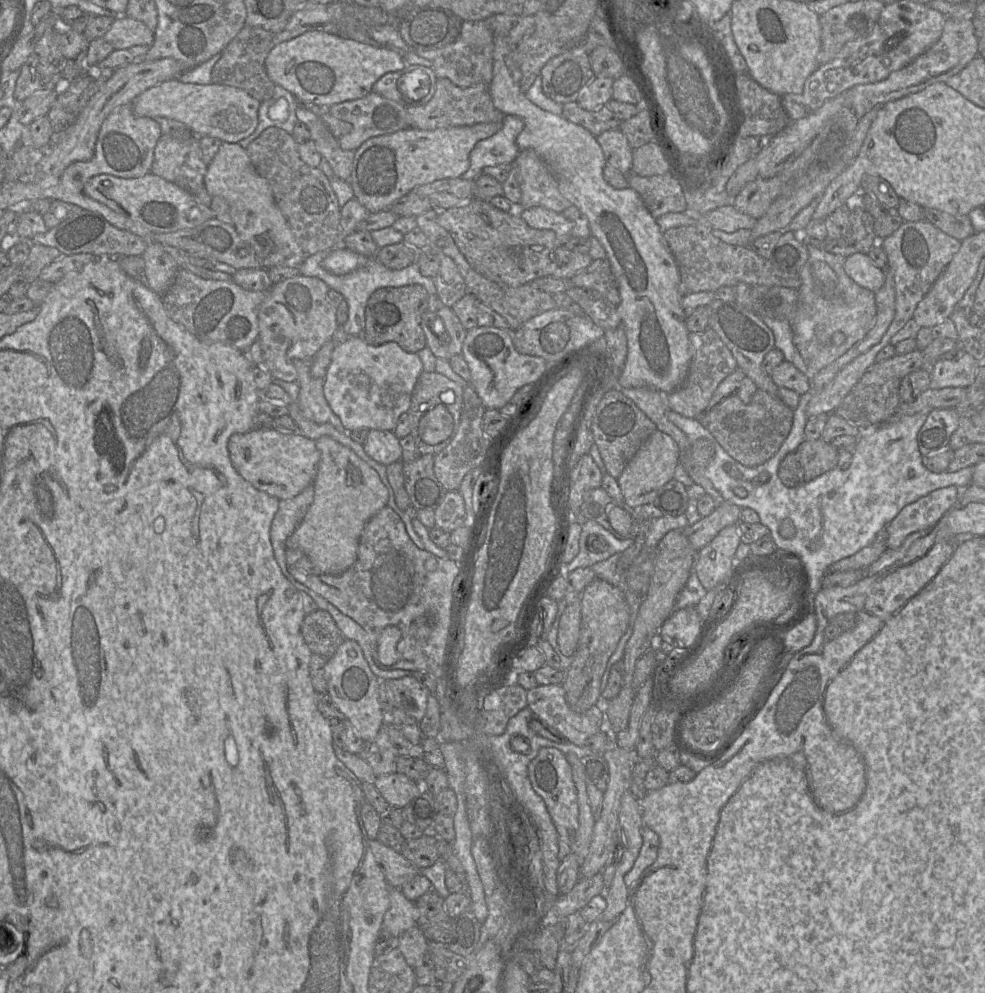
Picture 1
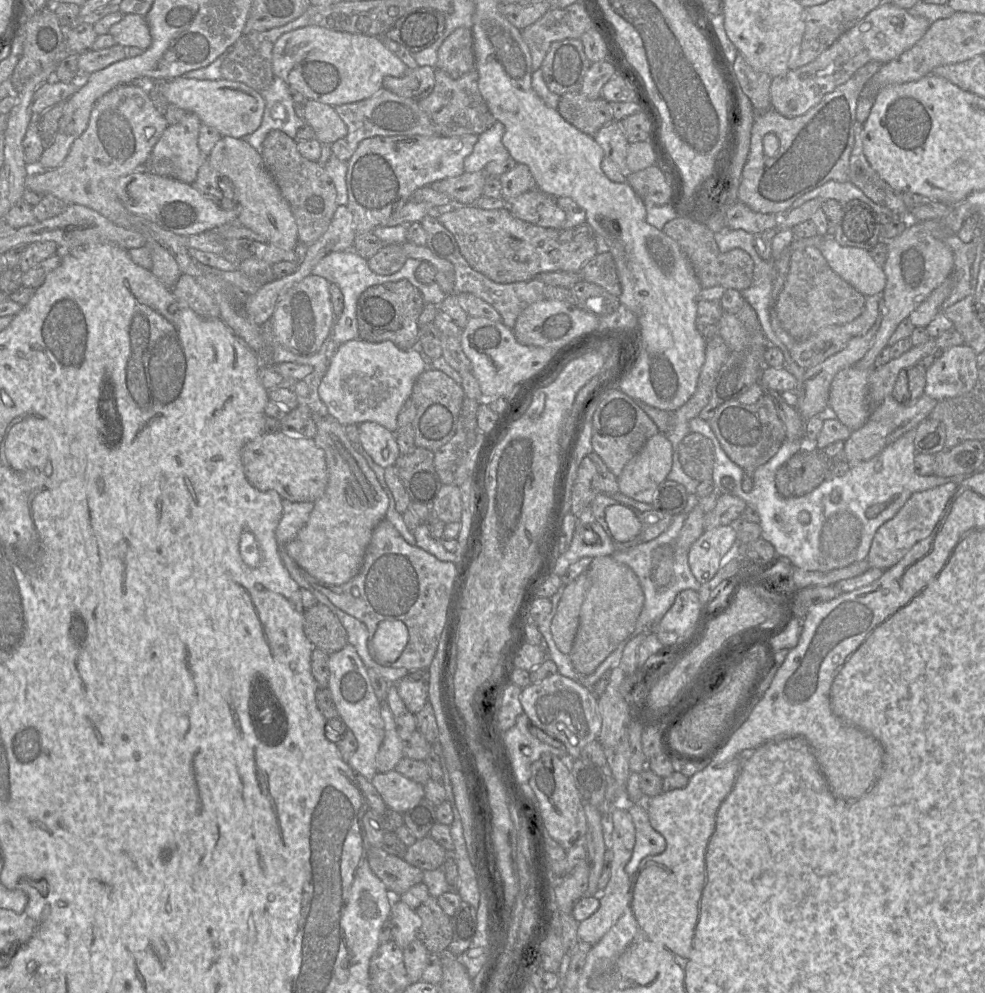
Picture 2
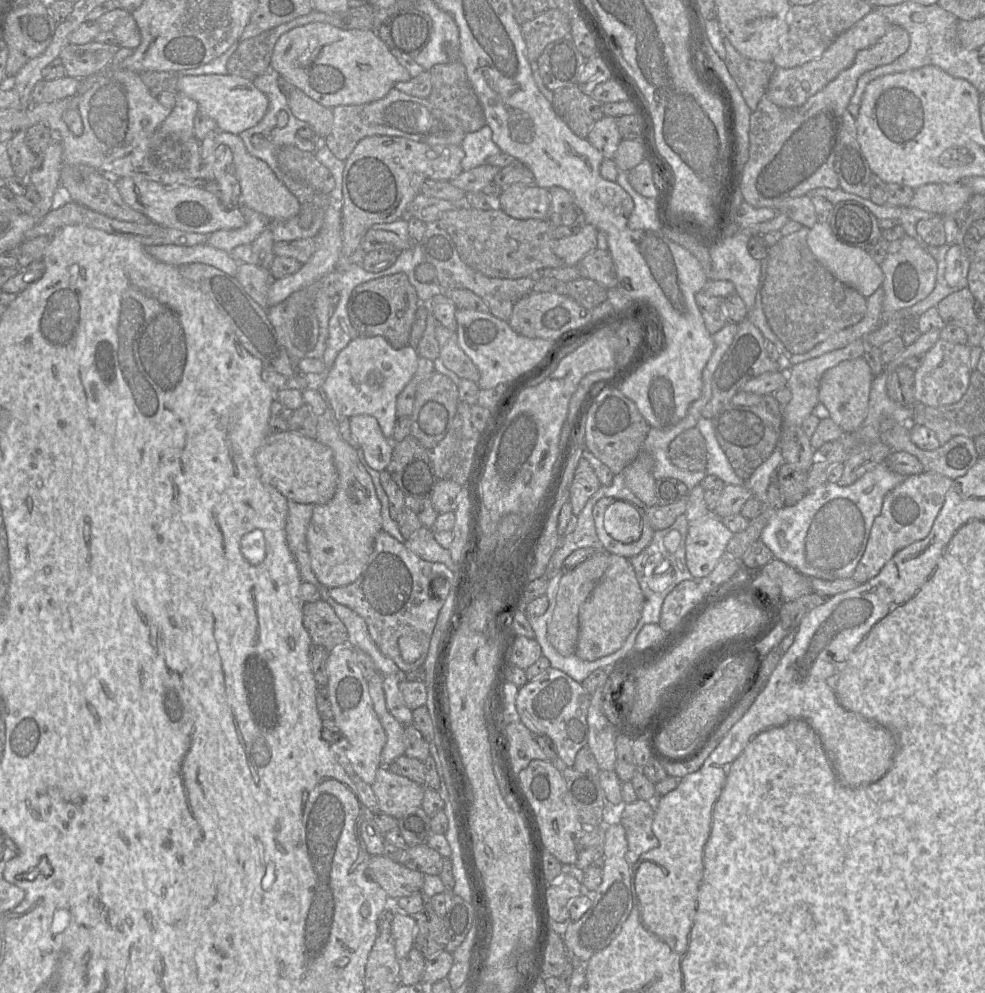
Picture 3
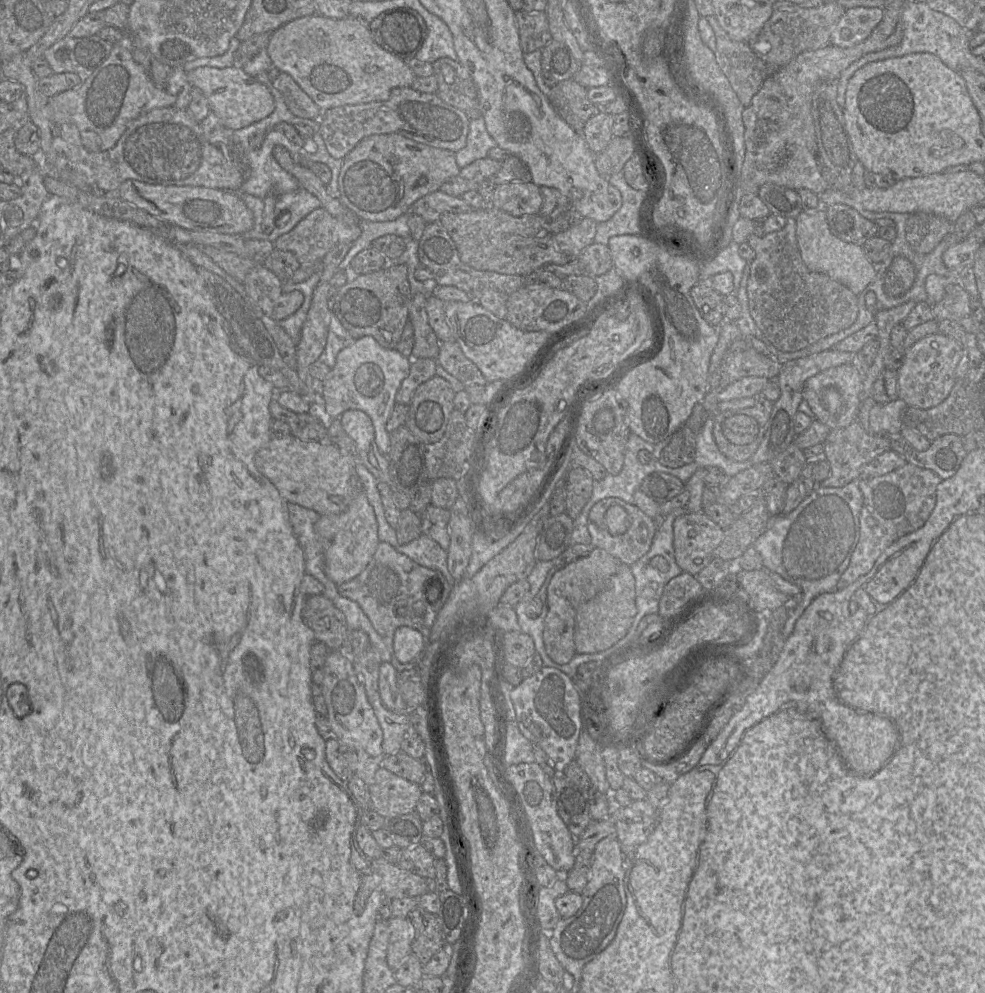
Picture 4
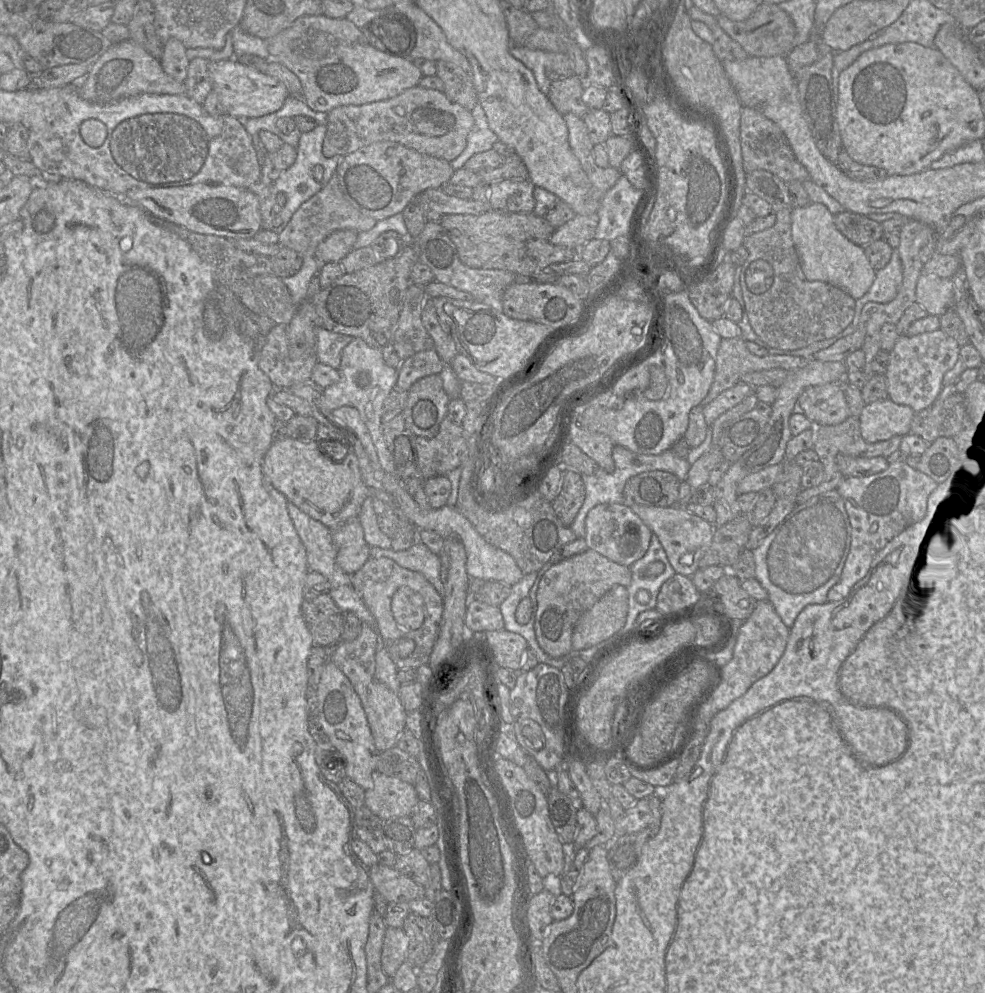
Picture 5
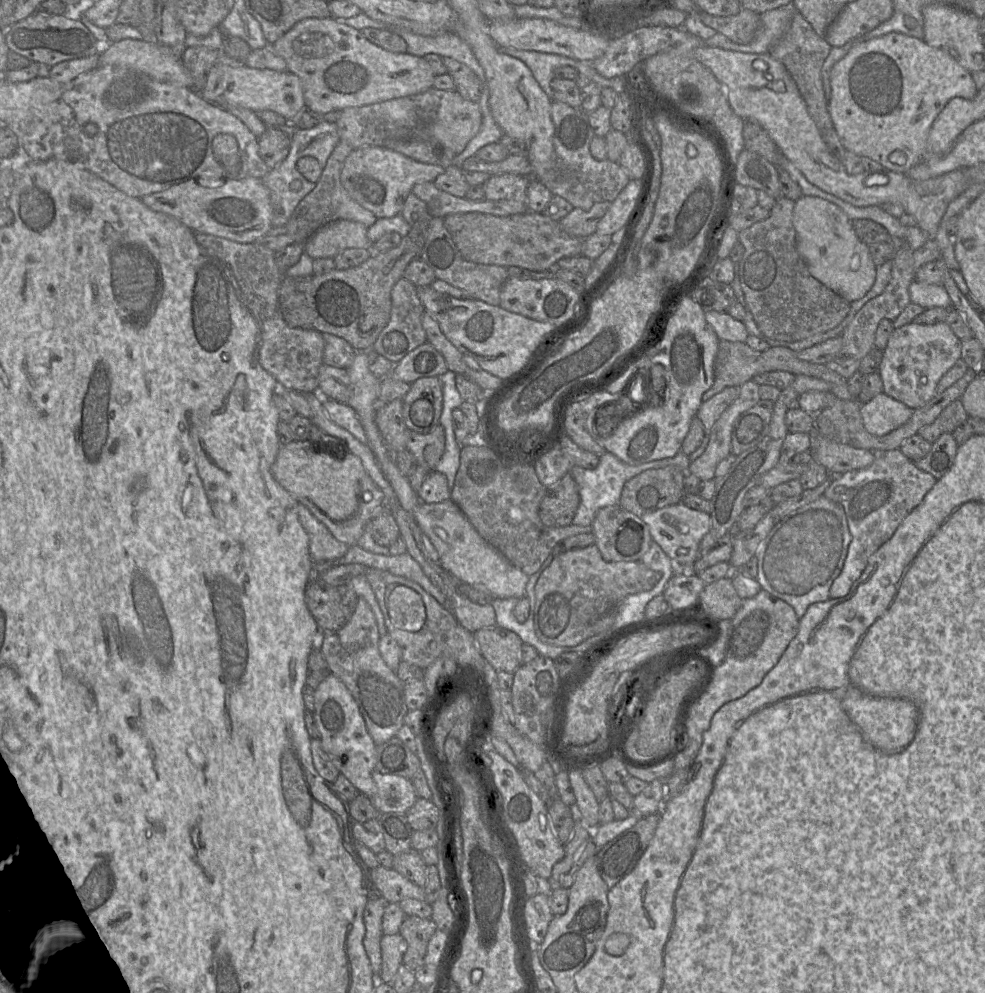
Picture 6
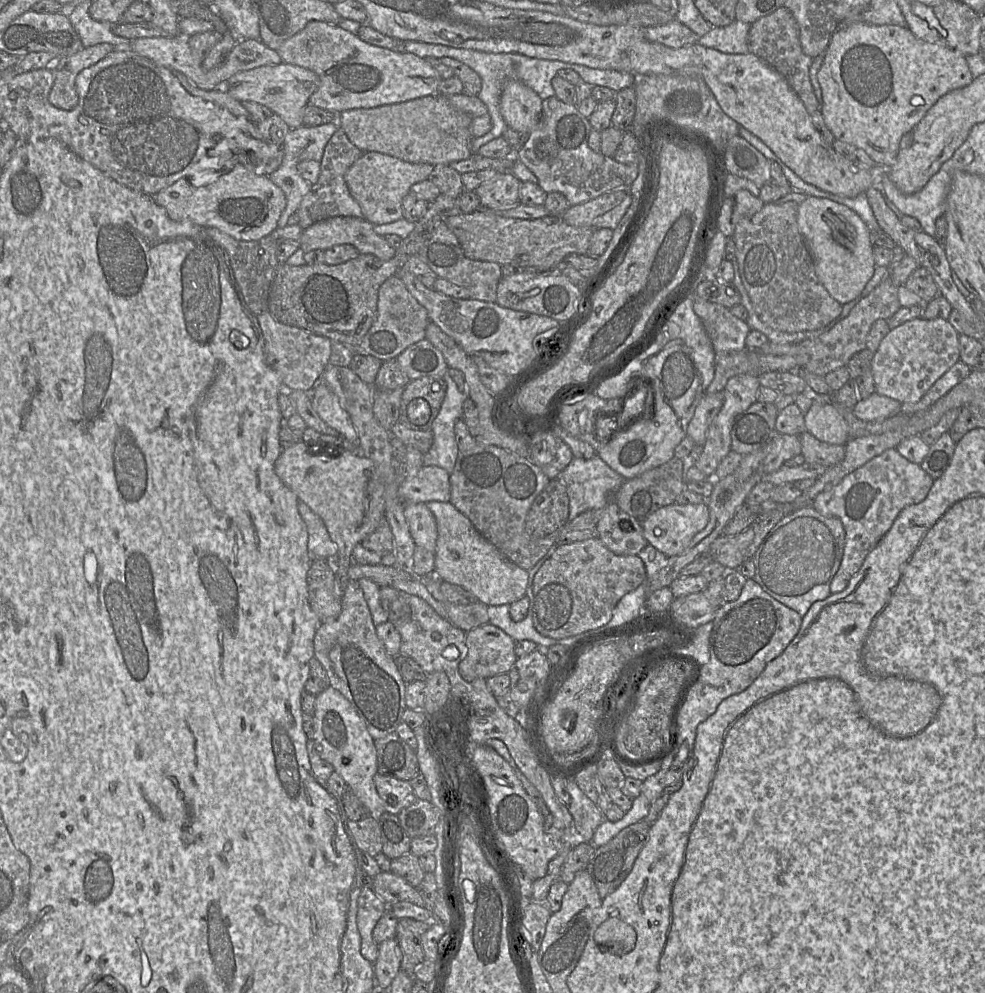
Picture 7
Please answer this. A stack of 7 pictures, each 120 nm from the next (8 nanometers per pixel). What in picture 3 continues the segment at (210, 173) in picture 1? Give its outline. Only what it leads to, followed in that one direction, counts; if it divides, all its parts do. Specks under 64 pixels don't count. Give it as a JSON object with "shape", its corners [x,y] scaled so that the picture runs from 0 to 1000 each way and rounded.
{"shape":[[[221,130],[211,134],[203,143],[203,156],[204,153],[215,151],[217,153],[225,145],[231,147],[236,153],[239,176],[245,189],[243,206],[248,205],[269,217],[274,223],[293,222],[304,216],[305,203],[303,200],[281,179],[270,163],[256,157],[251,152],[243,136],[226,133]]]}

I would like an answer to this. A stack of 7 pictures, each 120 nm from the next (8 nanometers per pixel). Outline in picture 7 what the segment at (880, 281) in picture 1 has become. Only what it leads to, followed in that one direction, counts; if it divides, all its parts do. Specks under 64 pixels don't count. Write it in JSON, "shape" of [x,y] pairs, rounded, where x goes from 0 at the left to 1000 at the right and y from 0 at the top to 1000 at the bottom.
{"shape":[[[820,197],[810,205],[809,226],[824,259],[828,278],[844,299],[855,307],[869,300],[886,278],[889,268],[882,229],[860,207],[827,197]]]}

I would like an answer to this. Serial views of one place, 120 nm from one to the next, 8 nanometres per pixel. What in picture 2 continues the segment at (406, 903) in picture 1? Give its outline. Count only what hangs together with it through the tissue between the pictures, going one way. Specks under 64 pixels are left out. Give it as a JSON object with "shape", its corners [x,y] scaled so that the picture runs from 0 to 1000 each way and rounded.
{"shape":[[[406,905],[399,907],[396,927],[398,930],[398,947],[407,956],[423,945],[427,934],[427,925],[420,915]]]}

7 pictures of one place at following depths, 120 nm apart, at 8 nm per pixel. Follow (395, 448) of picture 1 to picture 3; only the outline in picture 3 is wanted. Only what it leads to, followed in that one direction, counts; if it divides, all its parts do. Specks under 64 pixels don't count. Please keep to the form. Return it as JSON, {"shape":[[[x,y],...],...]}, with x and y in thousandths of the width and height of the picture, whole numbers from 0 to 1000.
{"shape":[[[365,417],[357,419],[354,427],[374,468],[384,475],[390,474],[397,464],[400,446],[391,441],[384,424],[377,418]]]}

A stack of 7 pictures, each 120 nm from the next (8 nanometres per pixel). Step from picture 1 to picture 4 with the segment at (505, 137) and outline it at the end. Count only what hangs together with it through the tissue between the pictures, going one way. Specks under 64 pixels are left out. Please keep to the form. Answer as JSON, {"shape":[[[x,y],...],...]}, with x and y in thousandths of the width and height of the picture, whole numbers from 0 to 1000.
{"shape":[[[491,119],[477,121],[473,146],[462,154],[465,168],[468,170],[480,162],[495,158],[497,150],[506,147],[493,130]]]}

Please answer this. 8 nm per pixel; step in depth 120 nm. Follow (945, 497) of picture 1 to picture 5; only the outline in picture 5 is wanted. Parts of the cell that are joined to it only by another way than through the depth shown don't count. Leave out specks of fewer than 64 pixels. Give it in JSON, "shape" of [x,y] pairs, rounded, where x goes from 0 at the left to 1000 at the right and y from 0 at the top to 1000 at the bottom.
{"shape":[[[915,460],[904,463],[898,474],[880,480],[858,480],[850,490],[865,531],[864,551],[854,581],[841,595],[841,605],[861,599],[865,591],[879,580],[884,566],[902,546],[933,523],[941,514],[951,484],[924,470]]]}

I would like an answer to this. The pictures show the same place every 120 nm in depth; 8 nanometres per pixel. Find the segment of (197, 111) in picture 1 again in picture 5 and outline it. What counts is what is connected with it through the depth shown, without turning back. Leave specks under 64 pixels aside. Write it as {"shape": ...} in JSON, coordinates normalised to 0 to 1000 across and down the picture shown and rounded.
{"shape":[[[240,58],[225,61],[212,61],[211,67],[215,77],[216,92],[221,96],[230,115],[242,121],[261,119],[281,113],[294,97],[291,88],[285,82],[267,73],[261,72],[258,68],[245,64]]]}

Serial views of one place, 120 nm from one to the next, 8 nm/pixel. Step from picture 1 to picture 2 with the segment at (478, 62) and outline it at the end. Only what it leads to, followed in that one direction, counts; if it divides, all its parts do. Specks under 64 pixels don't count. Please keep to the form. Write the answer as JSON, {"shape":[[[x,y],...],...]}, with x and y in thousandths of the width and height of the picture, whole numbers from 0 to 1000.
{"shape":[[[465,28],[445,49],[444,67],[458,79],[465,80],[482,69],[480,34],[476,28]]]}

